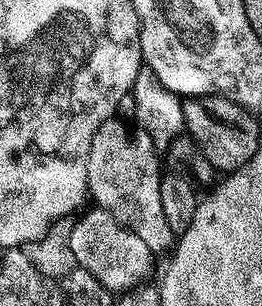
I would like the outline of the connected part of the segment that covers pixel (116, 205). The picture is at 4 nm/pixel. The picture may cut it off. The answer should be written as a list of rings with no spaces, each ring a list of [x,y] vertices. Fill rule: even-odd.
[[[121,118],[105,120],[92,134],[92,147],[88,150],[88,174],[86,187],[88,196],[97,207],[103,208],[112,218],[116,218],[136,238],[144,241],[151,253],[165,253],[176,243],[174,231],[164,219],[164,209],[160,203],[160,182],[164,175],[164,164],[160,159],[160,149],[143,128],[125,124]]]

